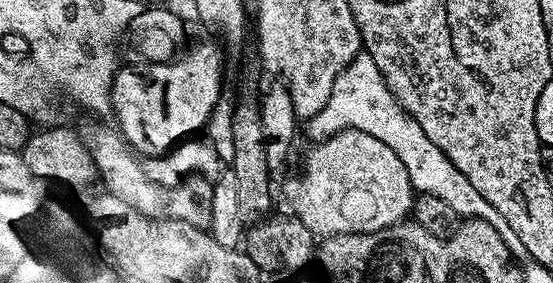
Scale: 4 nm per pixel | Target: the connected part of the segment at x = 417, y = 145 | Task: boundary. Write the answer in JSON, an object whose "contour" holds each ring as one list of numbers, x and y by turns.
{"contour":[[361,51,344,68,342,75,338,75,334,109,335,105,335,132,357,129,374,135,374,139,386,143,386,147,390,147,390,151,394,151,394,155,402,159,402,167,406,167,406,175,410,175,410,183,417,194,425,193,434,199,442,199,446,207,455,211,457,218,490,223,490,227,498,231,502,243,506,243,517,262,529,260,526,247,522,247,522,239,514,235,510,223,506,223,506,219,502,219,502,215,498,215,498,211,494,211,494,207,490,207,490,203,486,203,486,199,482,199,482,195,474,191,470,179,466,179,466,175,462,175,462,171,458,171,458,167,454,167,454,163,450,163,450,159,446,159,446,155,438,151,438,147,434,147,430,139,426,139,426,131,422,131,420,124,398,104,396,94,390,91,382,71,378,71,378,63,374,63,367,51]]}

